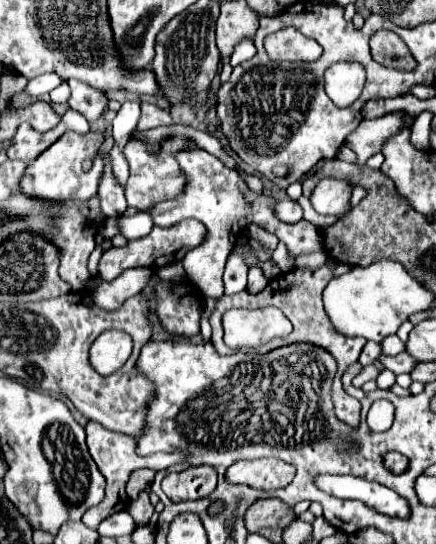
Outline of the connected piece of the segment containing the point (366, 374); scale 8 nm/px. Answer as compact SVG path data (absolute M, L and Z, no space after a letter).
M366 366L356 378L354 378L354 386L356 388L360 388L362 384L366 384L368 380L376 380L378 378L378 374L380 374L380 370L376 368L376 366Z

